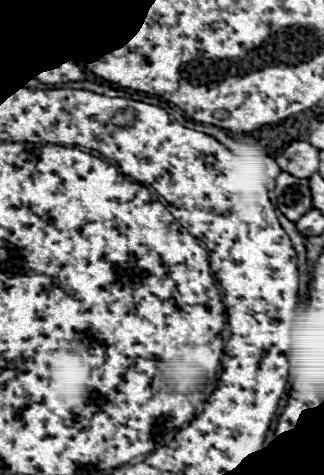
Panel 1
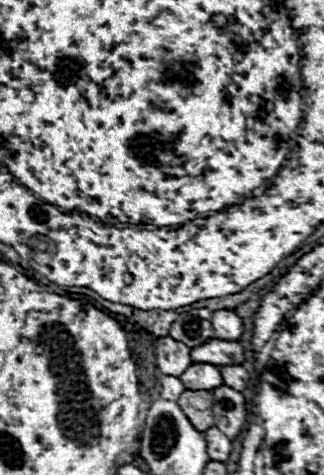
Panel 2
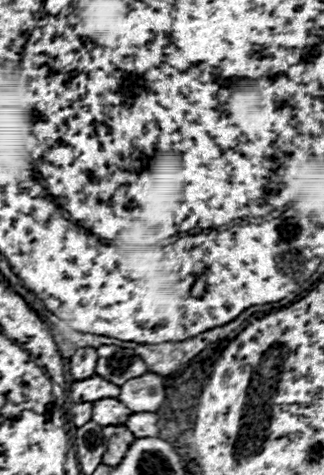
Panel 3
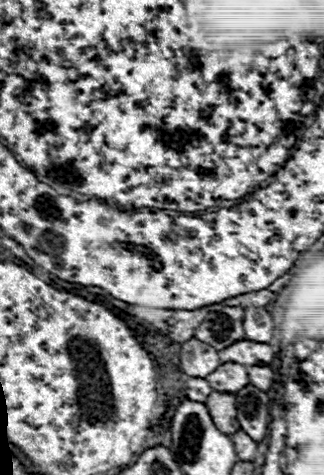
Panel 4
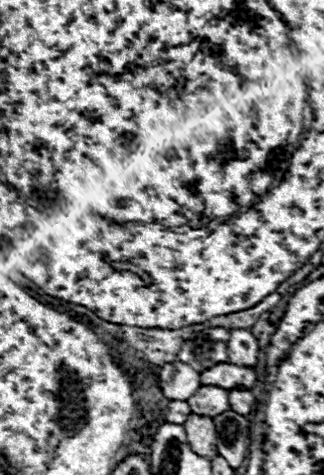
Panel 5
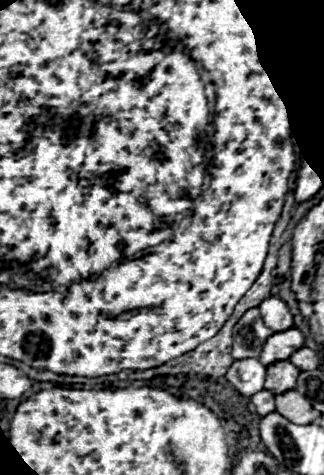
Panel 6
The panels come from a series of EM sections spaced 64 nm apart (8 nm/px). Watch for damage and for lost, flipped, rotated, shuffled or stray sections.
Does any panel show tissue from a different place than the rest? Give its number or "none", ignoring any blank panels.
none

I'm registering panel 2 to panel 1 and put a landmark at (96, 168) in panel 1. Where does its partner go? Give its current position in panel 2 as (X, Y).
(57, 198)

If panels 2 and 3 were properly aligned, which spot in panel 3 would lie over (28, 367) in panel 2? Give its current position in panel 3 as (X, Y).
(300, 377)

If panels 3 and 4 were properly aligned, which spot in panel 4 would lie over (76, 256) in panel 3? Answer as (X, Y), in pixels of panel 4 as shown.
(263, 219)

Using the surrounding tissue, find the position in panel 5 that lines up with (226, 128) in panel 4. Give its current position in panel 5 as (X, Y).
(218, 148)

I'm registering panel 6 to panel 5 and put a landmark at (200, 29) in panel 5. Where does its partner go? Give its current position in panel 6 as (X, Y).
(69, 66)

